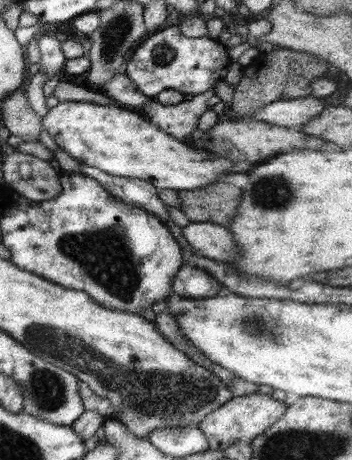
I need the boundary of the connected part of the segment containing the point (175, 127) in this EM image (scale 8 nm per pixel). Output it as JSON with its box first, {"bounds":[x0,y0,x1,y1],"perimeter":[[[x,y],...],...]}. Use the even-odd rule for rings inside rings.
{"bounds":[140,89,215,141],"perimeter":[[[209,89],[203,94],[194,95],[191,101],[183,100],[175,105],[163,105],[150,97],[140,113],[163,132],[177,140],[186,141],[197,128],[201,114],[209,108],[207,100],[215,94],[215,89]]]}

